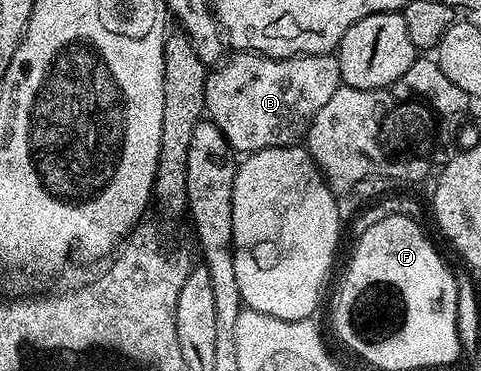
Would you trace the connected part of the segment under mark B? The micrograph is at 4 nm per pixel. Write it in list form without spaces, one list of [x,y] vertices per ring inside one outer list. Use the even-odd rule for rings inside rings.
[[[235,51],[208,72],[203,108],[206,116],[218,127],[221,135],[225,135],[236,154],[246,155],[262,149],[296,144],[306,134],[317,111],[321,111],[321,107],[329,103],[333,91],[337,91],[342,85],[339,58],[331,53],[262,57],[259,53]]]

